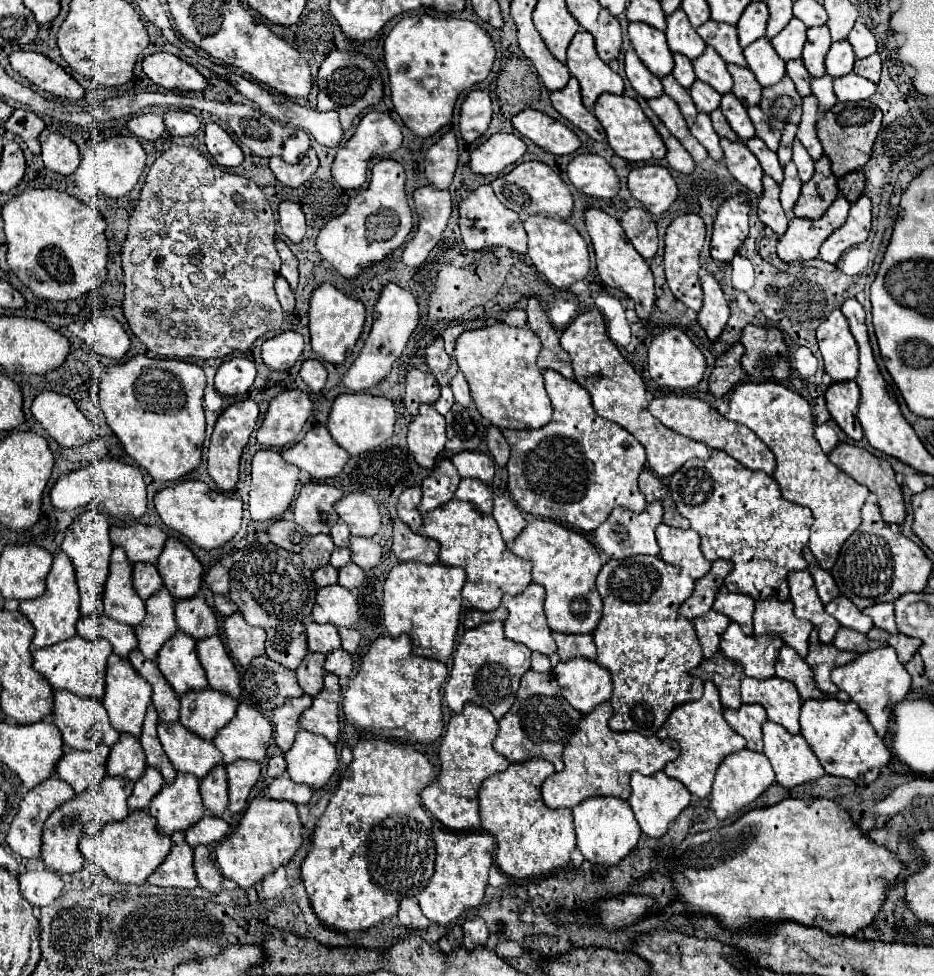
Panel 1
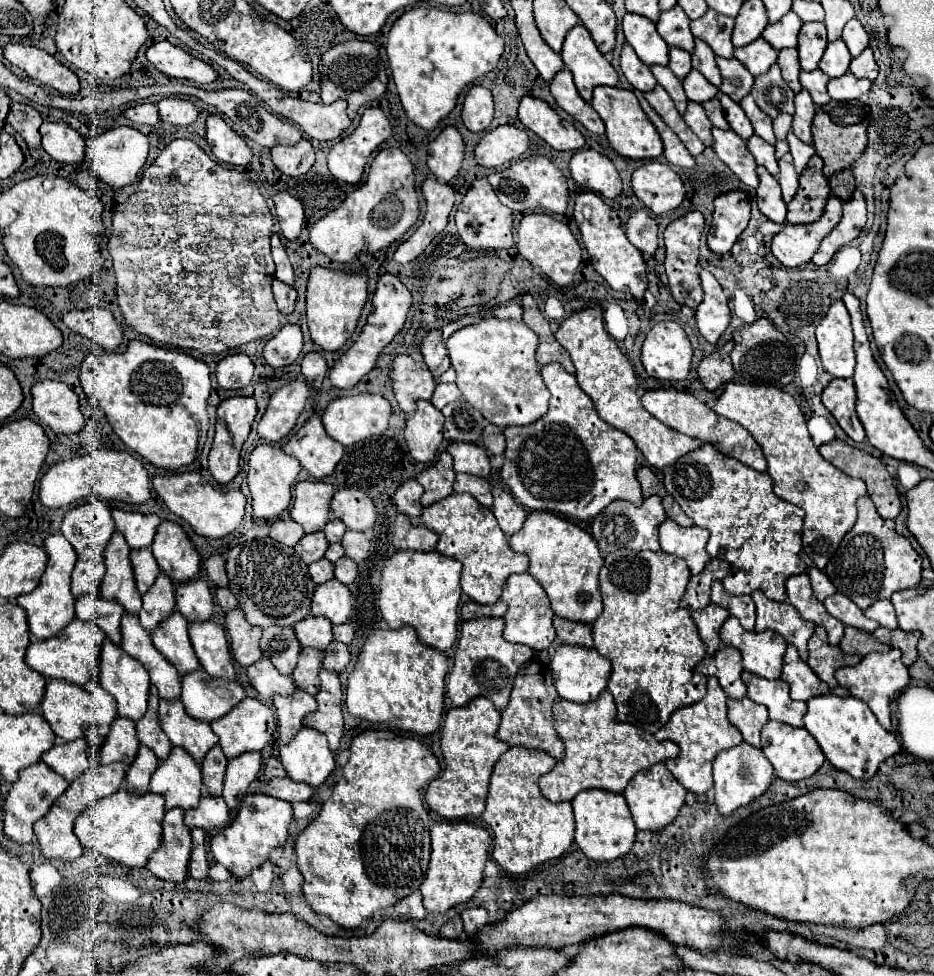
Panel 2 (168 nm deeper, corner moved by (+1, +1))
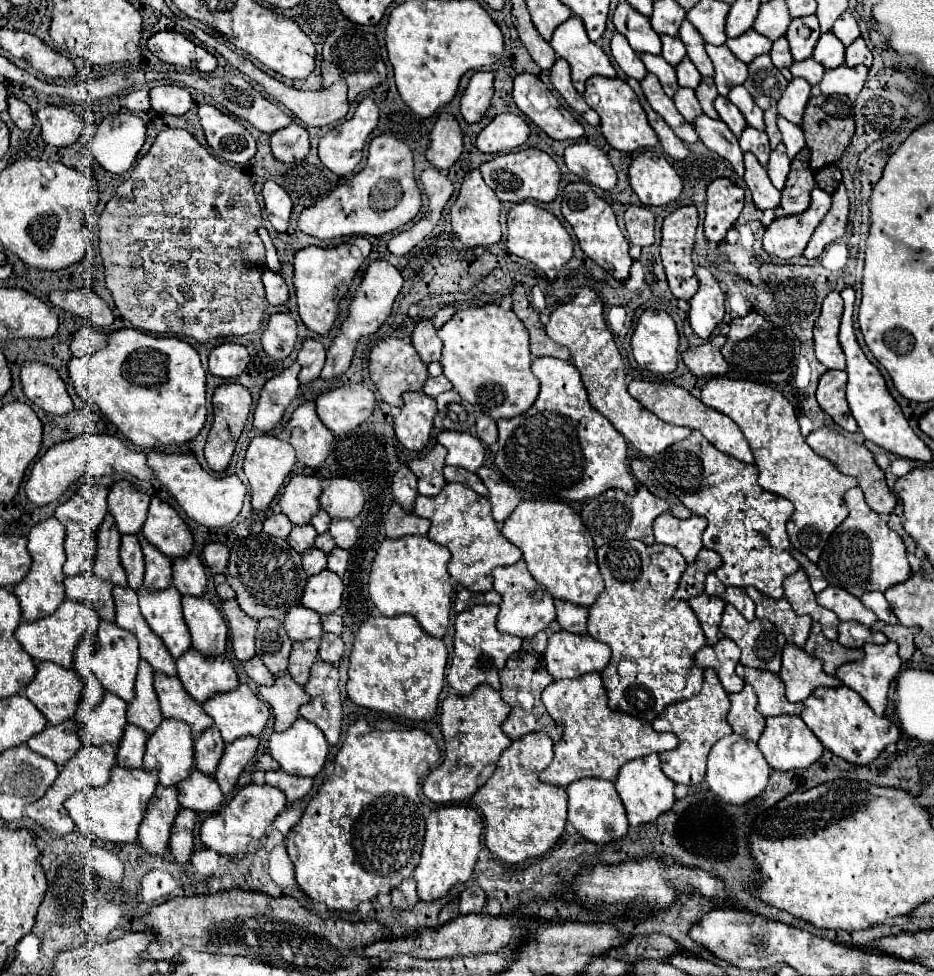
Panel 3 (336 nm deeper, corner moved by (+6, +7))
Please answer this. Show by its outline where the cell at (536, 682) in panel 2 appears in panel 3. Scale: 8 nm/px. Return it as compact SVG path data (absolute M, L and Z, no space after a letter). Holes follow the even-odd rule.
M522 640L522 650L514 652L504 670L500 670L500 682L502 682L502 688L500 688L500 694L504 698L506 704L512 706L512 712L510 716L506 718L506 722L502 724L502 730L514 740L514 738L520 738L524 734L530 734L530 732L538 732L538 730L546 730L554 742L558 742L562 738L562 726L558 726L548 710L544 708L542 700L540 700L540 694L544 692L546 686L550 686L554 682L554 678L548 674L546 666L544 666L544 656L534 652L532 646L530 646L530 640Z

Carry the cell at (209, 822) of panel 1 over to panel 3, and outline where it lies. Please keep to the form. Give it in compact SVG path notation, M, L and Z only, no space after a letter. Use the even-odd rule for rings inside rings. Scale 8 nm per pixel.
M192 768L192 774L178 786L180 806L190 808L194 812L212 814L220 808L222 800L224 800L224 794L222 794L218 782L212 776L202 774L196 768Z

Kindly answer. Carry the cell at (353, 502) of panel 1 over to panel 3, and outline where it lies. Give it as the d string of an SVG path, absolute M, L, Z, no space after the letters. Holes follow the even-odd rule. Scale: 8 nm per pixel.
M334 478L320 494L320 508L326 510L332 518L356 518L364 508L362 488L356 480Z

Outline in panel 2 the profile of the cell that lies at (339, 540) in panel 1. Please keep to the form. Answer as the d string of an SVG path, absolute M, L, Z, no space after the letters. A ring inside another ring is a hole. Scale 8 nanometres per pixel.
M335 518L335 520L329 520L329 524L325 526L325 530L323 530L323 532L325 532L325 536L327 536L327 540L329 540L329 542L339 542L339 540L341 540L341 536L345 534L345 530L347 530L347 528L345 528L345 524L341 524L341 520L337 520L337 518Z

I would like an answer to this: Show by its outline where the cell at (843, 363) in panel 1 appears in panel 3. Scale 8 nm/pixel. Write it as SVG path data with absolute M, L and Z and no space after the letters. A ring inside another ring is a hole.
M832 290L824 298L822 312L814 326L816 358L830 370L844 370L844 366L846 366L846 358L844 358L844 352L840 350L840 342L838 342L842 310L844 310L844 304L840 298L840 292Z

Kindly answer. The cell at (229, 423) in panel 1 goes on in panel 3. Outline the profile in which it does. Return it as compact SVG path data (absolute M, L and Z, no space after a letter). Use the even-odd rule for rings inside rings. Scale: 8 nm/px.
M230 382L230 384L222 384L222 386L218 386L214 390L212 404L214 404L214 422L212 422L208 440L206 440L204 456L206 456L208 466L214 472L224 472L228 468L228 464L230 464L232 452L236 448L236 440L240 438L242 428L246 424L246 418L248 418L248 412L250 412L250 404L252 404L252 396L250 396L248 388L244 388L242 384Z

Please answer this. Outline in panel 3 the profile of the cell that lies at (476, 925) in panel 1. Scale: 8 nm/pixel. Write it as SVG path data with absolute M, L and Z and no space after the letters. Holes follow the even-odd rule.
M478 884L466 886L466 890L460 894L460 914L480 912L484 904L486 904L486 892Z

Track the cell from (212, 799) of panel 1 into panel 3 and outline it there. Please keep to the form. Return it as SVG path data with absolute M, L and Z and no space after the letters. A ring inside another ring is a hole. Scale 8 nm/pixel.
M216 726L200 732L200 736L196 736L194 740L196 768L208 776L214 776L214 770L222 758L222 750L224 750L224 740L220 738Z

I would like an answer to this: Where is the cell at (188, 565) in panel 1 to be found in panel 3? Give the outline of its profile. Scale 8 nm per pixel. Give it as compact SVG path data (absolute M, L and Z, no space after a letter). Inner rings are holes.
M152 498L148 518L142 526L142 534L150 544L154 544L162 554L170 558L186 556L192 550L192 534L178 512L160 500Z

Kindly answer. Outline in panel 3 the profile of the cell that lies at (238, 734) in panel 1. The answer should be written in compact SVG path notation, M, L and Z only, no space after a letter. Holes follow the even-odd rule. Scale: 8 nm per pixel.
M238 684L238 688L228 694L216 694L216 698L208 698L208 702L204 702L202 708L214 718L214 724L220 730L226 744L242 736L260 736L270 718L268 706L246 684Z

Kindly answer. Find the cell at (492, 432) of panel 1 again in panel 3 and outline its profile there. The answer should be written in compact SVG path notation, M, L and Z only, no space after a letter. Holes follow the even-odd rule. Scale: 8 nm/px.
M478 414L476 418L476 434L482 442L486 444L494 444L498 440L498 428L496 428L496 420L492 420L486 414Z

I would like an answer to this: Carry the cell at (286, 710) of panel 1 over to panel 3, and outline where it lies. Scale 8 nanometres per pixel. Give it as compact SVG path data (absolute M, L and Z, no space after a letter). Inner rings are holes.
M290 674L278 676L272 686L260 686L258 688L260 698L272 708L274 712L274 730L282 732L292 726L292 722L298 718L298 708L306 702L310 702L310 696L304 692L302 686L298 686Z

